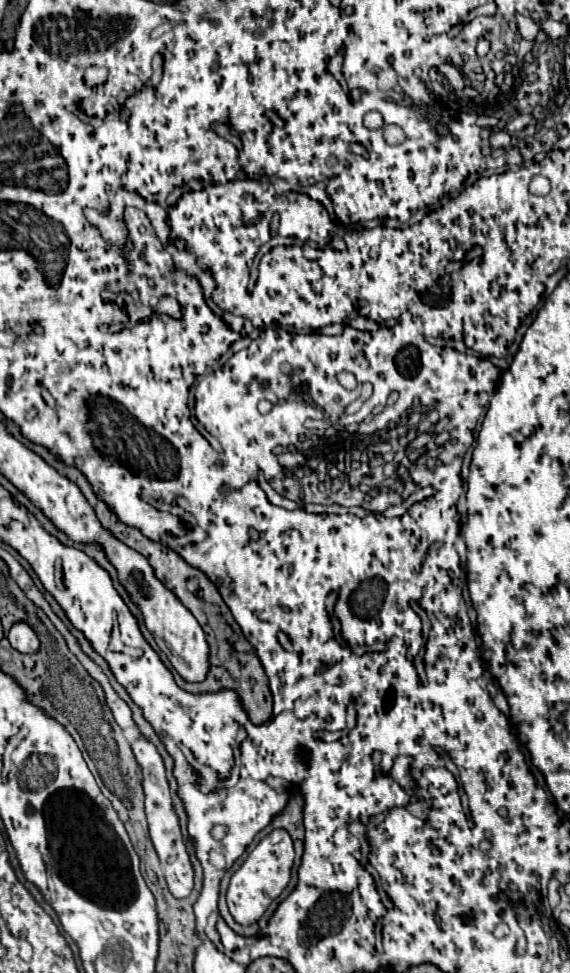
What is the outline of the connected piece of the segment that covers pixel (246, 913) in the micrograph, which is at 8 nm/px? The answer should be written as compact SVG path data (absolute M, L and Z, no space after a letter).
M275 829L265 839L259 841L259 845L249 853L245 863L231 877L226 901L233 919L239 925L257 923L271 905L271 901L277 899L283 893L283 889L289 885L291 867L293 867L293 841L289 833L285 833L285 829Z

